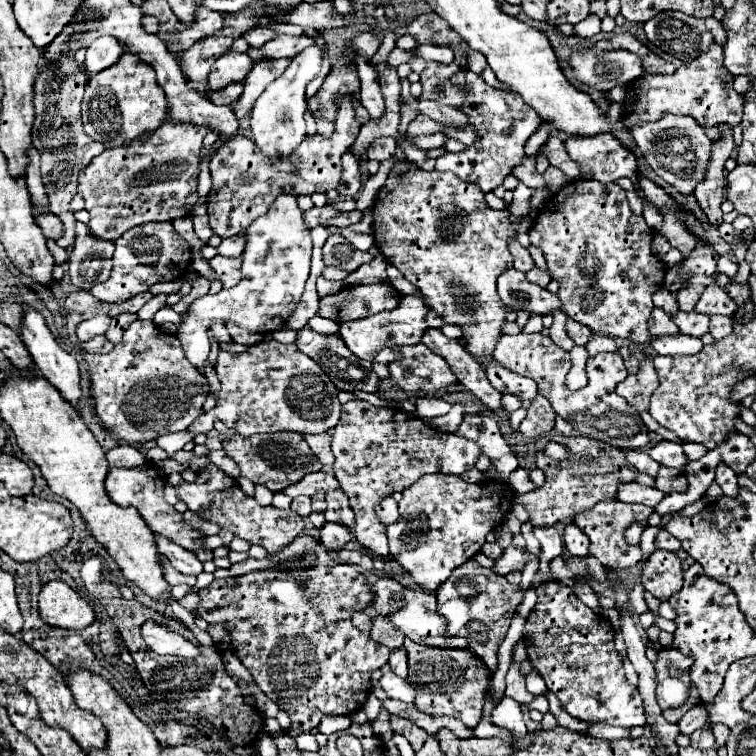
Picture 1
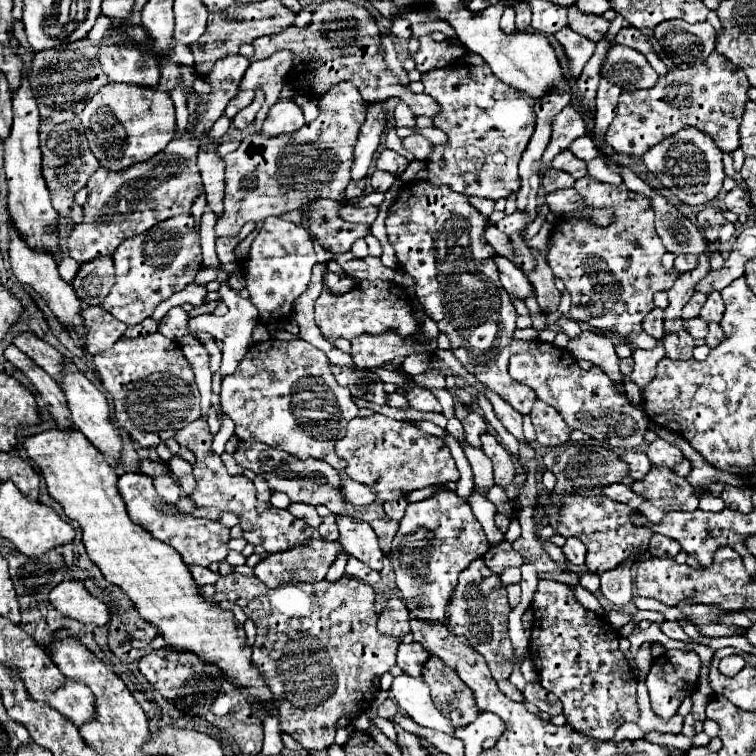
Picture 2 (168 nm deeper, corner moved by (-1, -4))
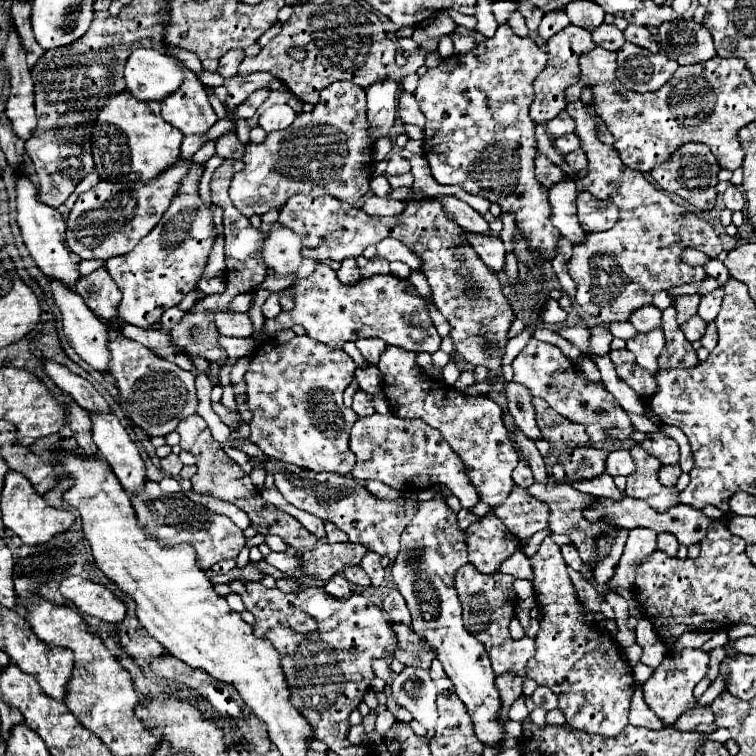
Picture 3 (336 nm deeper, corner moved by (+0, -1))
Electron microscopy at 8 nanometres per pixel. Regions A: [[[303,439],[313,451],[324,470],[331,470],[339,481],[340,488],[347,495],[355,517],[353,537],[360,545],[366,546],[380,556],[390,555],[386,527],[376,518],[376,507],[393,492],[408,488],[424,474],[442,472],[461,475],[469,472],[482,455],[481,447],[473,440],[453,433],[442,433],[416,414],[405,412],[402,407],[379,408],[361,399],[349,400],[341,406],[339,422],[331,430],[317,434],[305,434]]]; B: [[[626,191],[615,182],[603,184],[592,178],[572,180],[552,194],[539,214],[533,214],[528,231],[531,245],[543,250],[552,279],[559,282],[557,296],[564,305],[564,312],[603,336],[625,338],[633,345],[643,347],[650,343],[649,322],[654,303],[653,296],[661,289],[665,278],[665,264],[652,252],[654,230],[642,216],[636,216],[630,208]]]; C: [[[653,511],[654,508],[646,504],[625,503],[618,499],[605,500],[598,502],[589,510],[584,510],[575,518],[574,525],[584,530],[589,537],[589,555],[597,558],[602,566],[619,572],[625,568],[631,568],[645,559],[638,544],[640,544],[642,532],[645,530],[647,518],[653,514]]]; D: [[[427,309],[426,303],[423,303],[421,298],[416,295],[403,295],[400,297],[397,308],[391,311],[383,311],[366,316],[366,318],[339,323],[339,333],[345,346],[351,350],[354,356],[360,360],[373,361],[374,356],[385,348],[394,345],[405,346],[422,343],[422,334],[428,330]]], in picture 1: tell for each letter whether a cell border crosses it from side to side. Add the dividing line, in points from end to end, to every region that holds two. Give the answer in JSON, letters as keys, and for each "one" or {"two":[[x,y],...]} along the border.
{"A":{"two":[[331,430],[330,450],[334,457],[331,469]]},"B":"one","C":{"two":[[645,523],[633,520],[624,530],[624,540],[629,545],[637,545]]},"D":"one"}

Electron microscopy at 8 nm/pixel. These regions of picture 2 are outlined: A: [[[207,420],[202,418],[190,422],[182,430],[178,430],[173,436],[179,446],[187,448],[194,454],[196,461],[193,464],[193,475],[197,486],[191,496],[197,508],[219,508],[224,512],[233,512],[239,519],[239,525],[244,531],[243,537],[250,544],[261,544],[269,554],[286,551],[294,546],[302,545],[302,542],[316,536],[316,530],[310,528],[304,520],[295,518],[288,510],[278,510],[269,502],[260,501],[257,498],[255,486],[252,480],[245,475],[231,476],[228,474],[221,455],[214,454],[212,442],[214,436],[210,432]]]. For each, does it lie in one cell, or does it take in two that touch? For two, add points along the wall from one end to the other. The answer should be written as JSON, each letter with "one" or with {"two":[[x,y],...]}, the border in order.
{"A":"one"}

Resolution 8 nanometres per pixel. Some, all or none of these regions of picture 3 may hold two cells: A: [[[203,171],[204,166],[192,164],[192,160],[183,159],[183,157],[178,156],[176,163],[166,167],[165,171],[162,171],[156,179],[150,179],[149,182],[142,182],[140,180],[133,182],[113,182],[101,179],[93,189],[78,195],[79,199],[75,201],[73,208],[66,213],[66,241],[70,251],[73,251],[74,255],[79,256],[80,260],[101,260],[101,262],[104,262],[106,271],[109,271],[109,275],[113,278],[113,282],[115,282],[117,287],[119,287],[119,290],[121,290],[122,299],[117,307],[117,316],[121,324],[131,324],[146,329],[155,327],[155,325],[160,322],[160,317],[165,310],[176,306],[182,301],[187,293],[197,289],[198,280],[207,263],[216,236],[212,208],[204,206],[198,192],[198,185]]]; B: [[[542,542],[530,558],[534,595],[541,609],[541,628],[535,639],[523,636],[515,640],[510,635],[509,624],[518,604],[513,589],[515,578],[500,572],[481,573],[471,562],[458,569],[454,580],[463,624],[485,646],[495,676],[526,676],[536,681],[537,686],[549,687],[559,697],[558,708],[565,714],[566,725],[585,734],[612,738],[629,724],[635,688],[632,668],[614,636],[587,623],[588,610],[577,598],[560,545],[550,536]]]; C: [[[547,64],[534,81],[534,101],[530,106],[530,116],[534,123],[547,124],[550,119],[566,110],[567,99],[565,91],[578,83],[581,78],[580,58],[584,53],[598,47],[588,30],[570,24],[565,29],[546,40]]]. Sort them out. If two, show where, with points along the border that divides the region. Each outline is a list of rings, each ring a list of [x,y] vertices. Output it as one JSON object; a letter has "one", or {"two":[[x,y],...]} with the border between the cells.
{"A":{"two":[[192,164],[180,180],[176,195],[152,229],[127,253],[116,254],[104,262]]},"B":{"two":[[534,639],[535,648],[533,655],[526,662],[526,675]]},"C":"one"}

